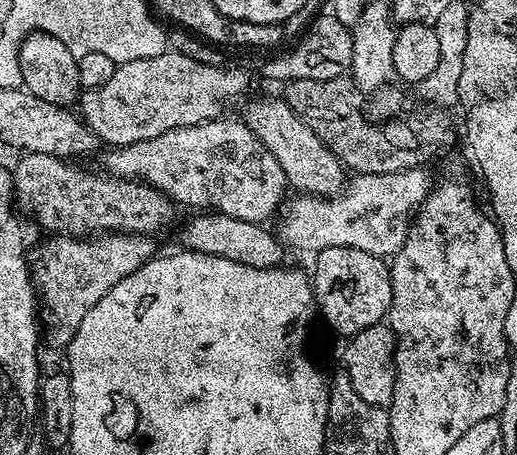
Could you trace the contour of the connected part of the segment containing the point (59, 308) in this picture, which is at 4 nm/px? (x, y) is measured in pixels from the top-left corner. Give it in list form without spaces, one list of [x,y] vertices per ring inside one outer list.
[[[112,232],[109,234],[99,235],[97,238],[79,238],[77,236],[63,236],[61,234],[51,235],[50,240],[46,240],[38,249],[32,252],[32,281],[37,295],[44,303],[50,307],[50,313],[44,316],[44,340],[58,350],[65,349],[66,345],[76,334],[80,322],[84,322],[84,314],[116,286],[128,274],[132,274],[141,264],[155,255],[154,243],[155,237],[152,236],[131,236],[125,232]]]

